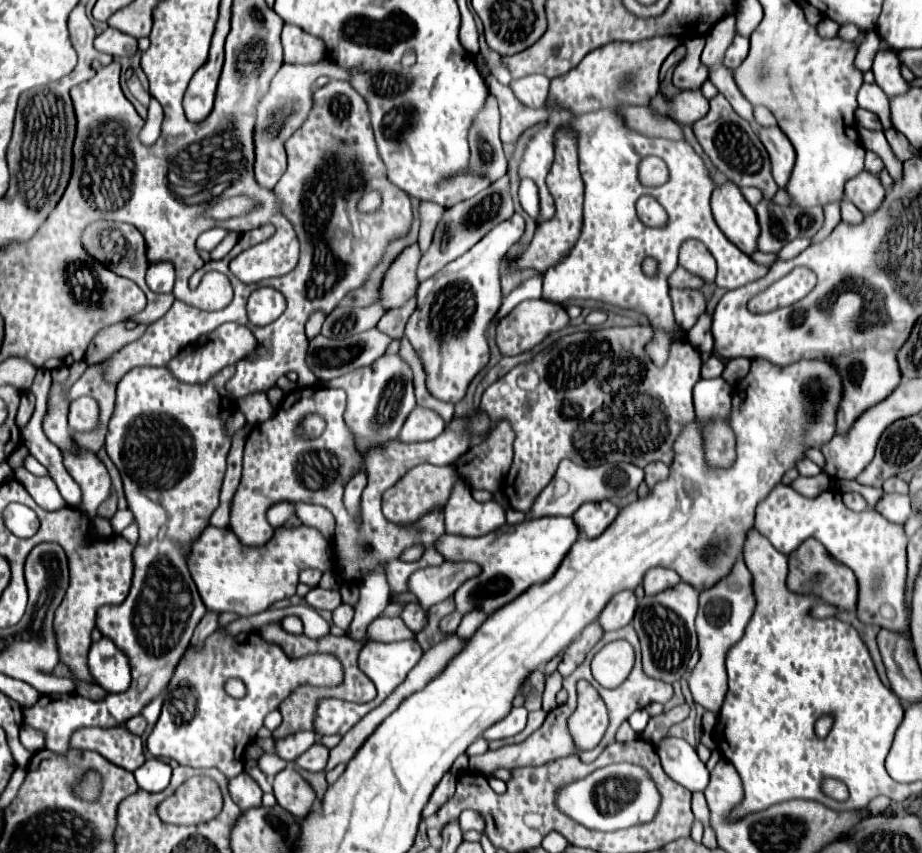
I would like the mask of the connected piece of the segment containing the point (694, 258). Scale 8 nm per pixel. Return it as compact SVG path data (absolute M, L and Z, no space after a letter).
M692 239L692 241L684 241L684 245L680 247L679 265L686 267L690 273L700 275L706 283L712 283L716 277L716 261L710 255L710 251L706 251L704 243Z

